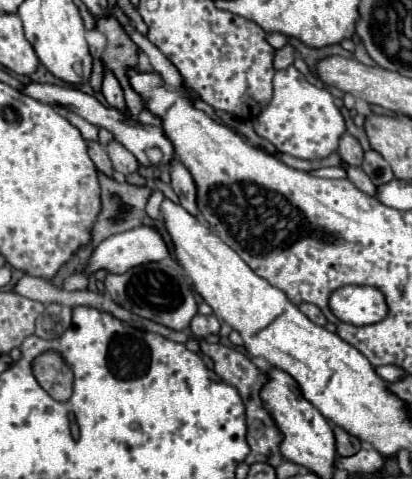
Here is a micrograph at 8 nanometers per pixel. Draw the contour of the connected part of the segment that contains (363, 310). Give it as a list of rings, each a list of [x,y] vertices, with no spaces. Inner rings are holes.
[[[347,285],[333,293],[331,311],[341,321],[361,327],[381,321],[387,315],[387,305],[379,289]]]

